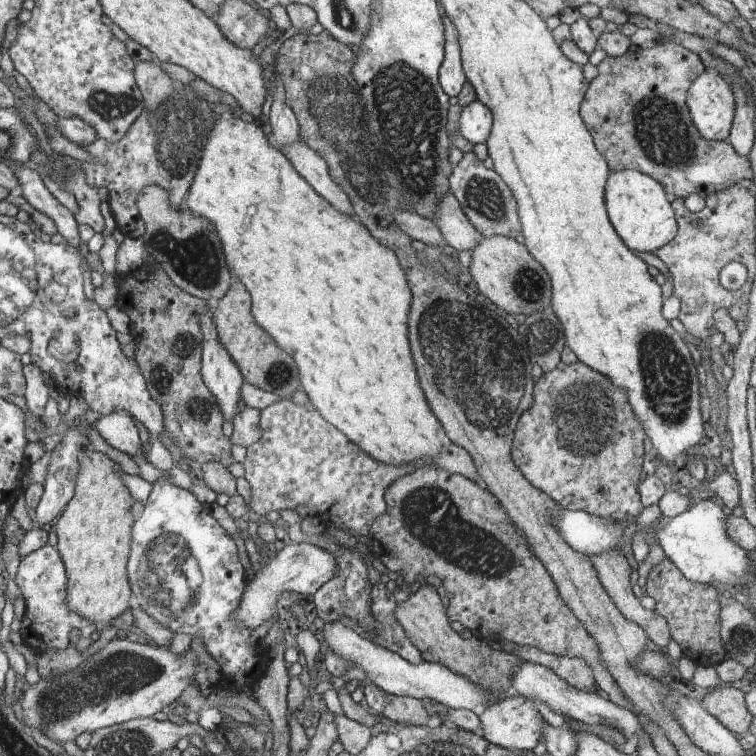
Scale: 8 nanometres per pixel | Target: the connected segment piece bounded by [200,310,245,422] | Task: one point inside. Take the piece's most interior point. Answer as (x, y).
(221, 372)

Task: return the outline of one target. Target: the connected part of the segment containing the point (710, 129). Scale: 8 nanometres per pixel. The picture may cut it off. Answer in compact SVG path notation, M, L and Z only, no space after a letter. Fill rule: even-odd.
M706 68L705 72L693 82L688 92L688 106L693 122L705 138L727 140L732 132L737 102L731 84L718 71Z

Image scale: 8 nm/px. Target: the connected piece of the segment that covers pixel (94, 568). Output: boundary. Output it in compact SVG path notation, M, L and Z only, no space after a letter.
M91 447L80 462L74 496L56 522L58 550L61 551L61 558L69 574L69 608L90 618L96 626L100 626L100 630L104 626L113 625L118 616L128 610L128 600L132 594L129 578L126 578L126 564L130 558L130 532L133 532L134 522L130 508L135 500L124 484L122 474L124 472L118 462Z

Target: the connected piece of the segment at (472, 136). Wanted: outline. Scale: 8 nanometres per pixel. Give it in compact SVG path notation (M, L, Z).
M471 102L461 110L459 120L460 134L472 144L486 142L493 128L493 112L490 112L482 102Z

